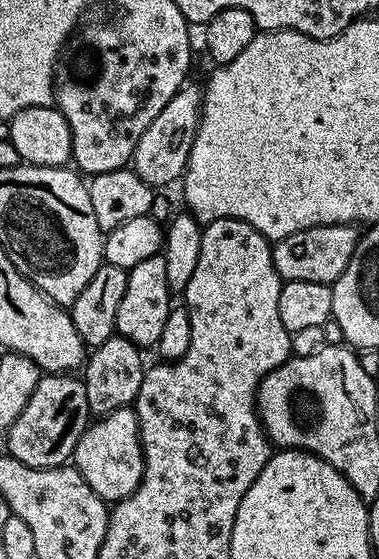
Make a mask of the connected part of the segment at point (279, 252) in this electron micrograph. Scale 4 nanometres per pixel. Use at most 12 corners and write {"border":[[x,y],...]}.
{"border":[[353,224],[299,230],[272,245],[282,281],[331,286],[347,270]]}

